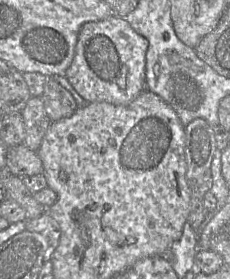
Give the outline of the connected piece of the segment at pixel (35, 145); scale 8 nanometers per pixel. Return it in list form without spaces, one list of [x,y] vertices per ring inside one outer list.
[[[31,97],[21,111],[25,125],[26,136],[23,144],[37,152],[42,139],[52,123],[47,116],[41,97]]]

